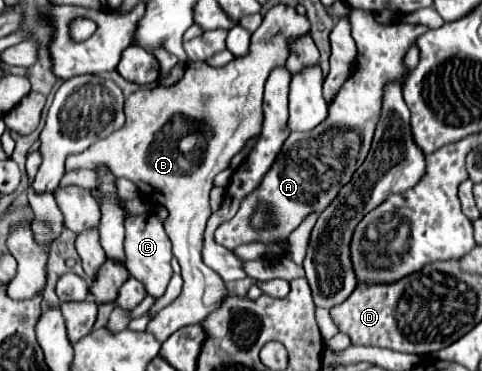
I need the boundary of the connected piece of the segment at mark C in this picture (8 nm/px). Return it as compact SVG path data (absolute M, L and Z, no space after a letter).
M135 215L125 217L125 255L127 255L127 271L131 277L139 279L147 293L153 297L161 297L165 287L173 275L171 271L171 241L163 229L163 223L157 215Z

